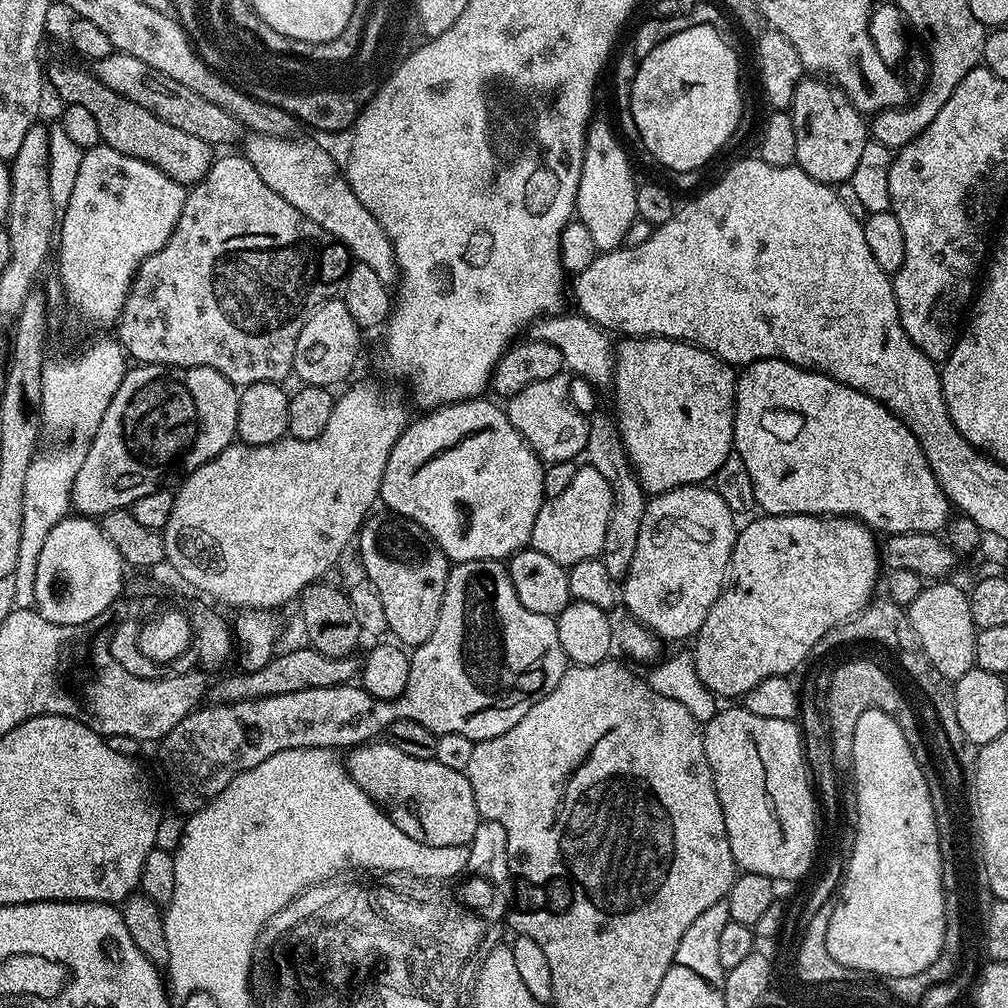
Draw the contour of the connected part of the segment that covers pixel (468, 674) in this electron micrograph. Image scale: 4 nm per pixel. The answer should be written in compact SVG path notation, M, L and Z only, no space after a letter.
M471 560L461 564L453 563L449 567L446 590L442 594L442 610L438 610L438 626L434 626L434 634L430 634L430 638L426 638L426 642L415 645L410 656L410 678L406 682L406 690L399 698L396 700L375 700L373 696L368 695L366 689L349 682L314 690L298 690L294 694L278 694L270 698L258 698L250 702L209 703L207 706L195 708L189 716L182 718L182 722L178 722L178 726L174 726L174 730L170 730L170 734L166 734L158 741L160 768L164 771L164 780L168 783L169 790L172 791L172 800L176 803L175 811L181 814L191 814L202 810L215 796L222 794L222 790L226 790L226 786L230 786L230 782L238 774L258 766L258 762L266 762L266 758L270 758L274 754L295 748L331 748L333 750L344 748L343 750L351 750L362 744L375 741L379 737L376 735L379 732L381 735L395 720L422 722L422 726L426 726L426 730L431 732L462 734L473 742L498 738L498 734L506 734L506 730L510 730L510 726L518 726L518 722L522 722L522 714L526 714L526 710L530 710L530 706L534 706L534 702L546 698L546 694L550 694L550 690L554 690L554 686L558 686L558 678L562 678L562 674L569 666L570 661L562 650L562 642L558 642L558 626L555 619L546 614L534 614L534 610L526 610L526 606L522 606L522 602L518 602L518 594L514 594L514 582L510 582L508 569L501 561Z

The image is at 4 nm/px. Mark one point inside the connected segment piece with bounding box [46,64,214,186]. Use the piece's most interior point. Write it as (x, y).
(131, 129)

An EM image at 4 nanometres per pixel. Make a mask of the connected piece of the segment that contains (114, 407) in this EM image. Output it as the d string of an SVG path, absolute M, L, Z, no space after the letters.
M165 364L132 367L125 371L118 394L114 394L110 406L106 406L102 426L98 426L98 434L94 434L90 442L86 462L82 462L82 470L78 470L78 478L74 478L72 483L71 507L79 515L99 518L119 508L131 509L135 500L161 487L163 480L160 479L167 474L171 464L181 464L184 470L197 468L222 454L222 450L237 439L240 393L237 385L218 374L218 370L171 368Z

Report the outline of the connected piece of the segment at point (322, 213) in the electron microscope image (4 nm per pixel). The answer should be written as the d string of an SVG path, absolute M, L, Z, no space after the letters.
M277 136L247 137L248 145L242 148L243 155L258 170L258 178L270 186L294 210L298 210L306 218L313 220L322 230L326 230L338 242L342 242L349 250L353 261L370 266L382 282L392 286L397 283L398 269L396 267L396 255L392 249L390 238L386 230L358 202L354 190L347 182L345 173L336 165L336 160L324 148L319 148L312 140L300 140L301 138L289 138L283 140Z

